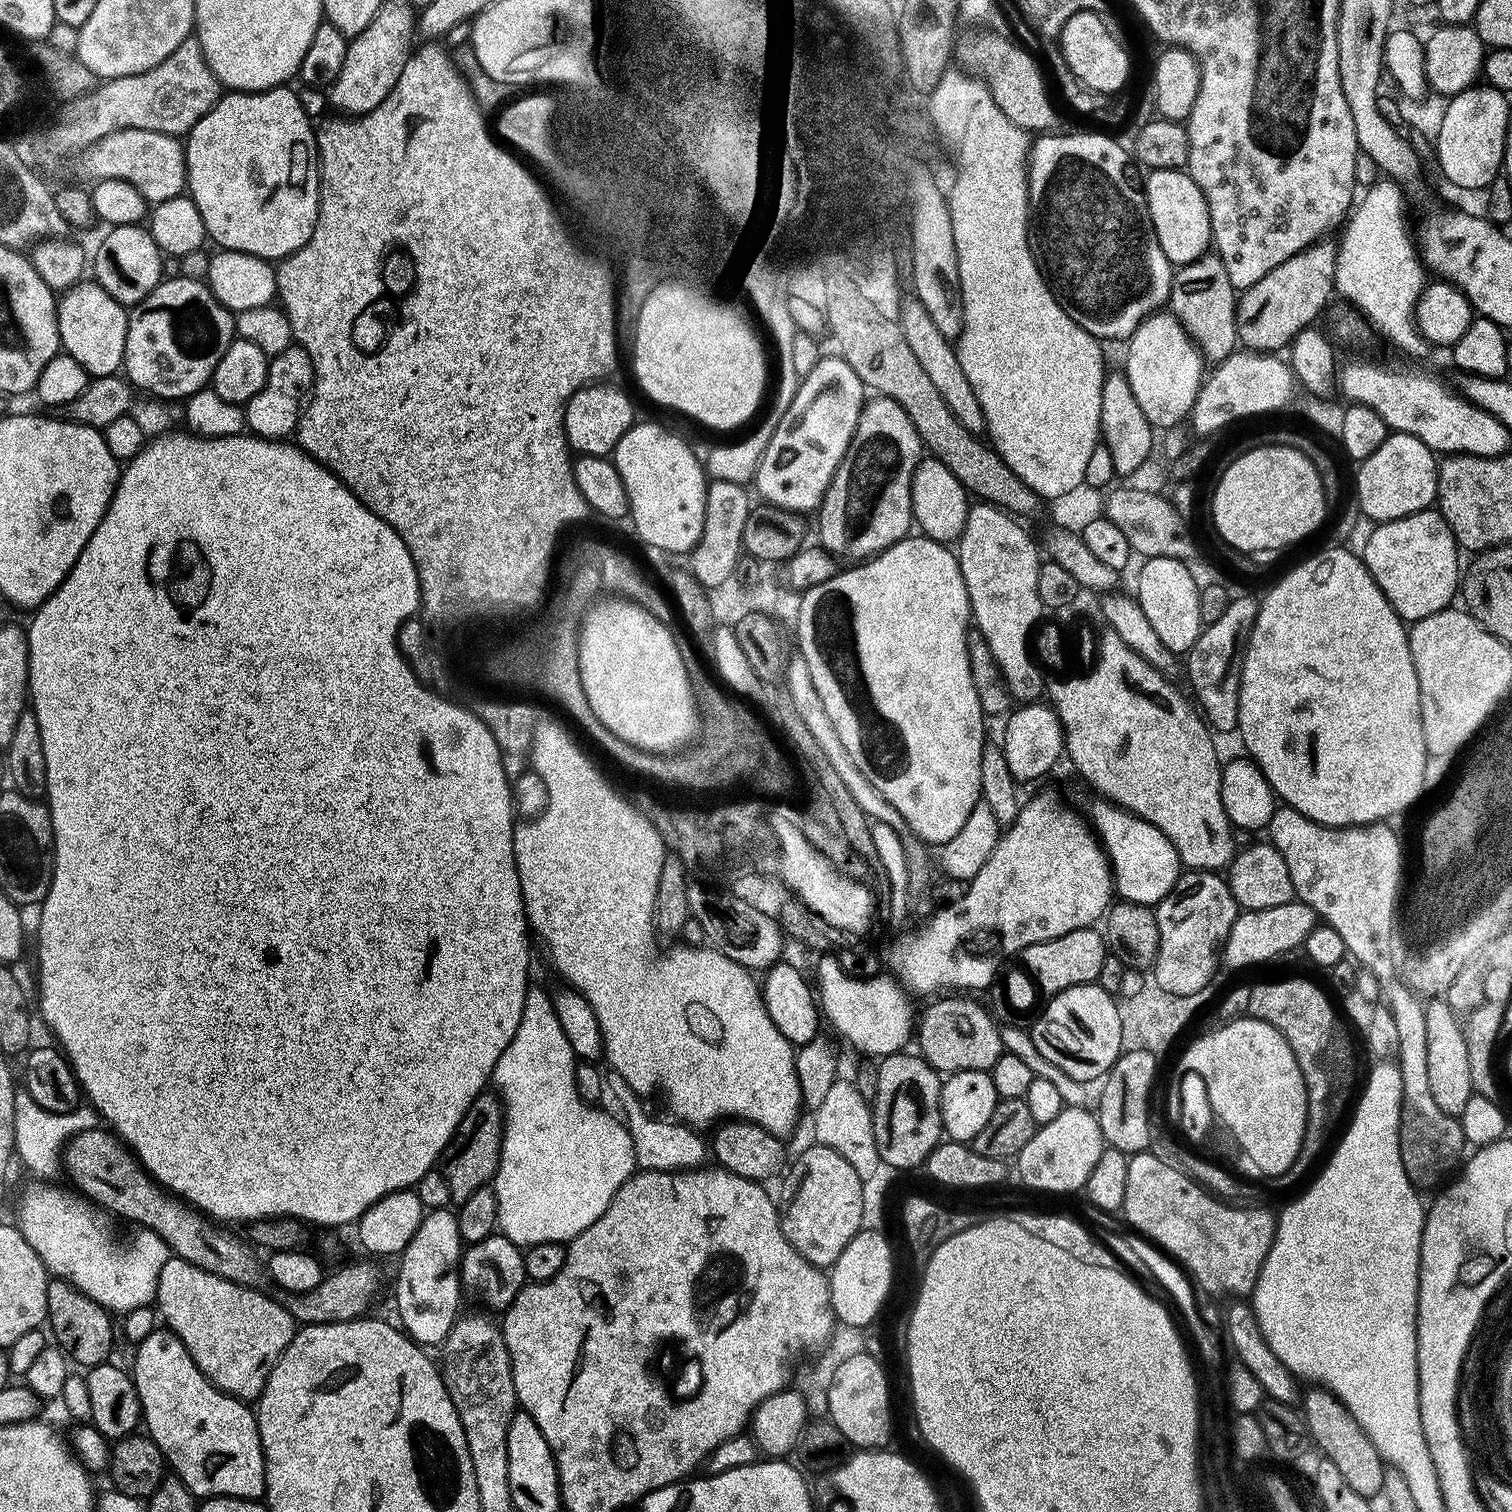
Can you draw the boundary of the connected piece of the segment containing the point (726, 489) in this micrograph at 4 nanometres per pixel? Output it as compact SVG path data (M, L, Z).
M712 480L706 490L706 510L702 522L702 534L690 553L690 569L701 586L707 590L719 589L723 582L737 575L736 563L742 557L743 527L754 507L748 497L749 489L743 484Z

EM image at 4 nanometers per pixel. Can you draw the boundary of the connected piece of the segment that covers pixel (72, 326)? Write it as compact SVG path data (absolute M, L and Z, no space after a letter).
M97 282L75 284L59 297L56 306L60 347L87 370L89 377L121 371L126 350L128 312Z

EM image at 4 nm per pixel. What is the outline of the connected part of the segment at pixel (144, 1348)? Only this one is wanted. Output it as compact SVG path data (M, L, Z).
M157 1327L134 1350L136 1361L130 1364L130 1371L138 1390L142 1424L162 1450L167 1467L197 1498L233 1496L259 1501L266 1474L255 1411L237 1396L215 1388L167 1327Z

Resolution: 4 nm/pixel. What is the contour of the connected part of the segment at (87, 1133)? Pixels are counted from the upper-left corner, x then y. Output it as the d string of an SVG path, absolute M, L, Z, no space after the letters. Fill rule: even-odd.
M93 1126L84 1128L83 1131L72 1136L62 1149L63 1171L68 1171L69 1178L85 1192L83 1195L93 1205L99 1206L98 1204L101 1204L106 1211L113 1212L114 1215L121 1216L122 1219L129 1220L132 1224L140 1224L141 1229L148 1229L160 1236L172 1256L182 1258L210 1274L218 1274L235 1284L259 1285L260 1272L262 1276L261 1261L260 1264L256 1261L255 1254L257 1255L257 1253L243 1239L240 1241L238 1237L223 1232L220 1229L223 1227L219 1223L213 1222L197 1209L185 1204L183 1200L171 1194L165 1195L160 1186L140 1167L136 1157L125 1148L123 1140L111 1131L105 1130L103 1127L100 1128L93 1128Z

